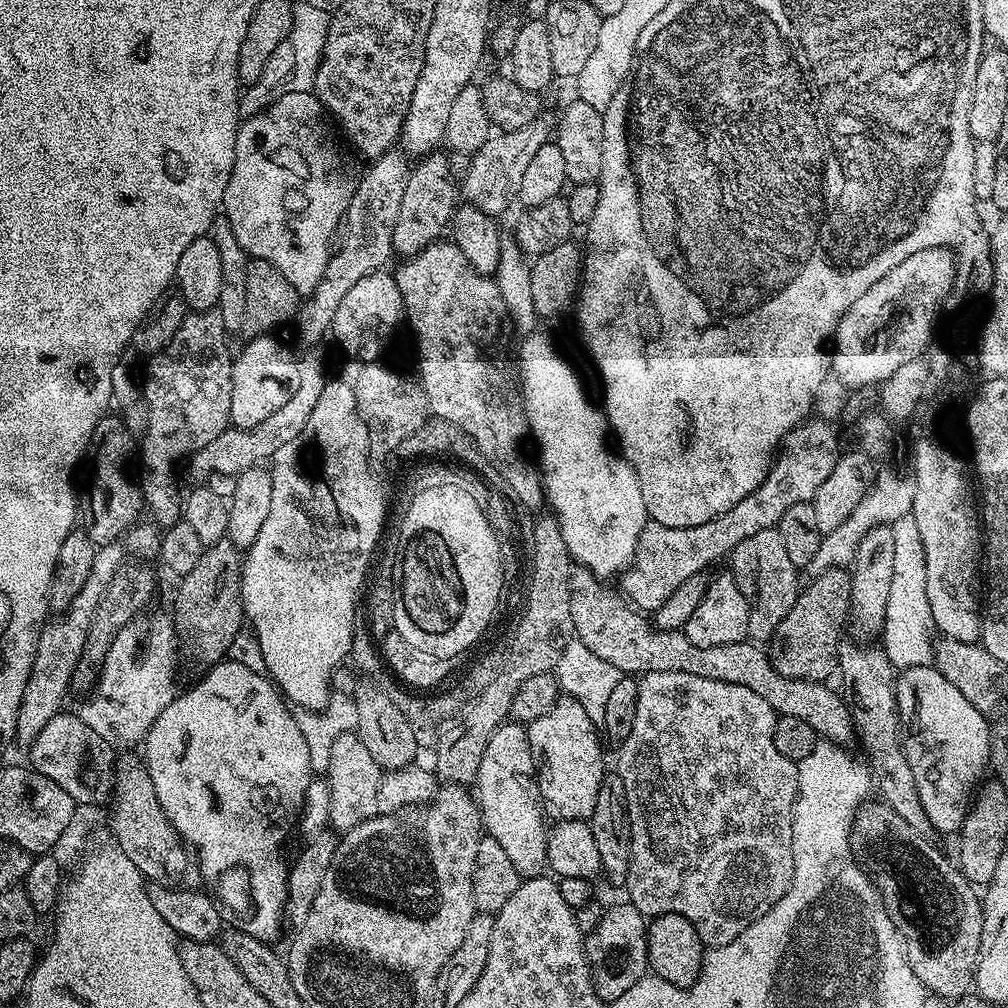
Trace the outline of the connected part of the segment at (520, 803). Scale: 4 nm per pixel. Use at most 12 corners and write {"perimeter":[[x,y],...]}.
{"perimeter":[[525,725],[494,730],[474,796],[522,878],[546,864],[546,813]]}

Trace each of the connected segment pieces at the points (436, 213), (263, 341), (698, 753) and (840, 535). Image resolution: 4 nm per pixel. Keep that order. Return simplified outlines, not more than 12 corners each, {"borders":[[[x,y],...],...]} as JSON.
{"borders":[[[448,156],[411,165],[392,251],[441,239],[458,204]],[[256,334],[232,365],[230,418],[266,422],[298,386],[297,353]],[[639,677],[627,903],[726,946],[792,881],[754,690]],[[875,473],[854,512],[823,533],[806,572],[848,568],[870,530],[909,515],[915,483]]]}

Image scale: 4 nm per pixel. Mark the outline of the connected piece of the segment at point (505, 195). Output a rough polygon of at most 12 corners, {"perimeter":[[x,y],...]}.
{"perimeter":[[557,117],[489,135],[471,153],[462,196],[488,216],[517,199],[522,170]]}

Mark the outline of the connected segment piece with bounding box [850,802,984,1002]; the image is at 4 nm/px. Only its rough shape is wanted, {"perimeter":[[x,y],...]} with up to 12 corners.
{"perimeter":[[861,804],[854,858],[920,985],[974,988],[977,889],[887,804]]}

